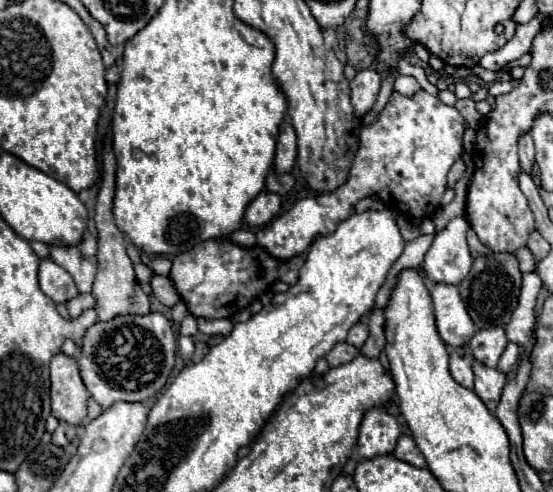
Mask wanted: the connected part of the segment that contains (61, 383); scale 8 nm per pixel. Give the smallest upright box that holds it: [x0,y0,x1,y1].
[50,353,88,425]

